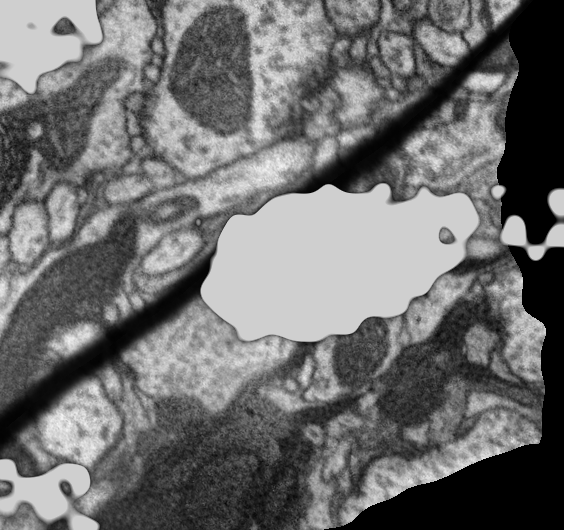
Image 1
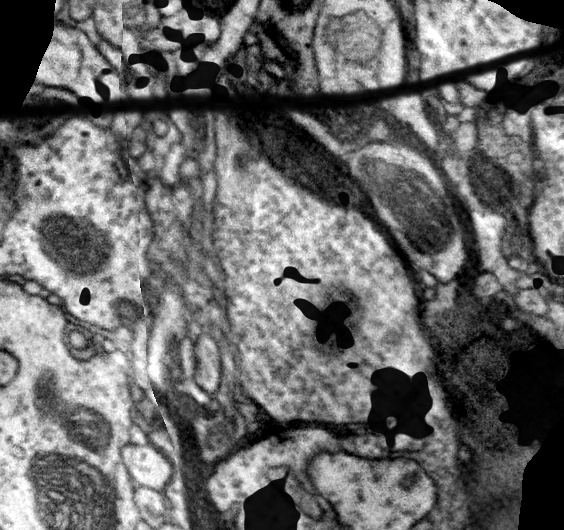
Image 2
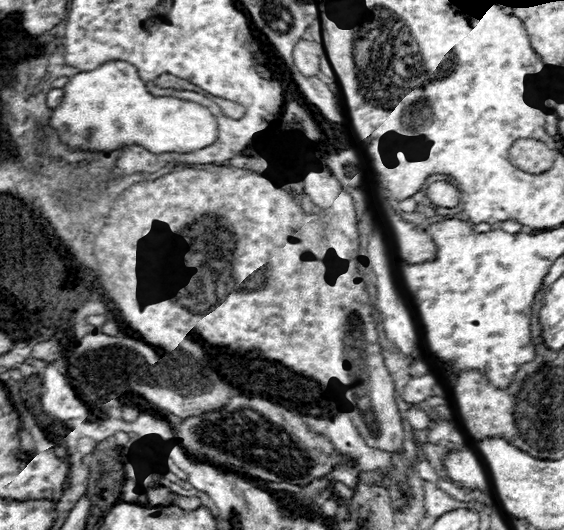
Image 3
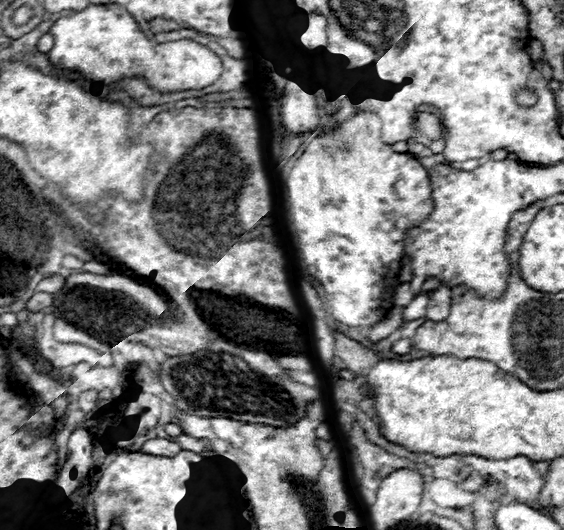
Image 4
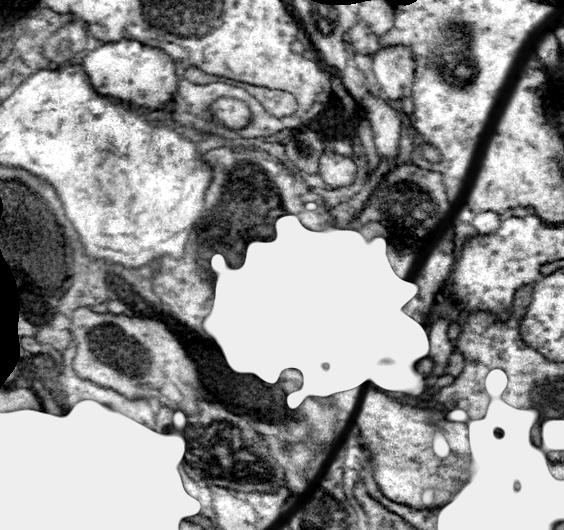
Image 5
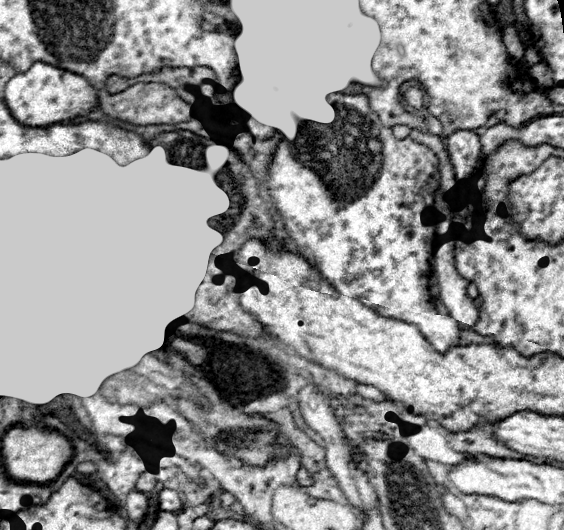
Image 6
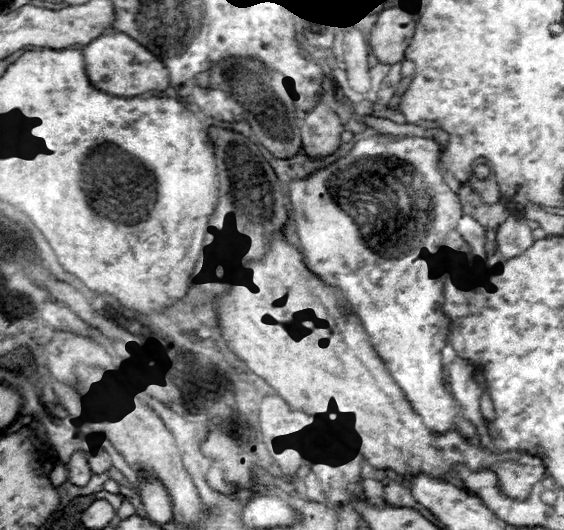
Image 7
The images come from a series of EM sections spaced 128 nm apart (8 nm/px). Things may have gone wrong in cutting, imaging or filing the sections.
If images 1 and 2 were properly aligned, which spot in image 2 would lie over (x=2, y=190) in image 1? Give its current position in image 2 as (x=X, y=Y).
(x=95, y=496)

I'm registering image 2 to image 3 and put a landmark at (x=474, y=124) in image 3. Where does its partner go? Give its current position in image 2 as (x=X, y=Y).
(x=37, y=407)

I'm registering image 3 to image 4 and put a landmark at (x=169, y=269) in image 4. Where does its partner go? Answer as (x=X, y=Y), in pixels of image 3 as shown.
(x=170, y=328)

